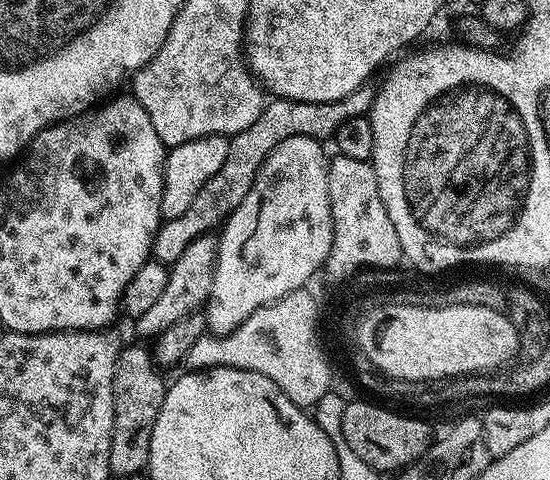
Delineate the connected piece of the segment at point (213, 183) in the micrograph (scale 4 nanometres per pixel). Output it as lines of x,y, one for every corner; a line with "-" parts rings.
362,88
351,92
343,100
334,102
293,102
290,98
274,97
266,105
259,120
255,120
255,124
243,128
243,132
229,138
227,160
223,160
223,168
219,168
219,172
215,172
215,176
211,176
211,180
207,180
207,184
199,188
199,196
195,196
191,208
187,208
183,216
162,221
161,227
153,236
152,257
166,268
172,266
175,260
179,260
183,248
191,244
191,240
216,231
229,214
235,212
239,204
243,204
243,196
251,192
251,184
259,168
280,142
291,136
307,136
318,140
332,139
344,122
368,115
373,105
373,96
372,89

